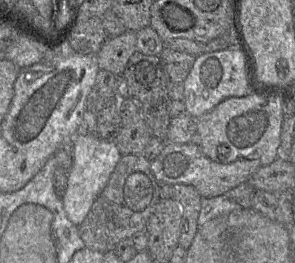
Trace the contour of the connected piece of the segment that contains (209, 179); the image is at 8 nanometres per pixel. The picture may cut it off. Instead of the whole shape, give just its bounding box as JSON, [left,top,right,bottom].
[150,142,260,198]

